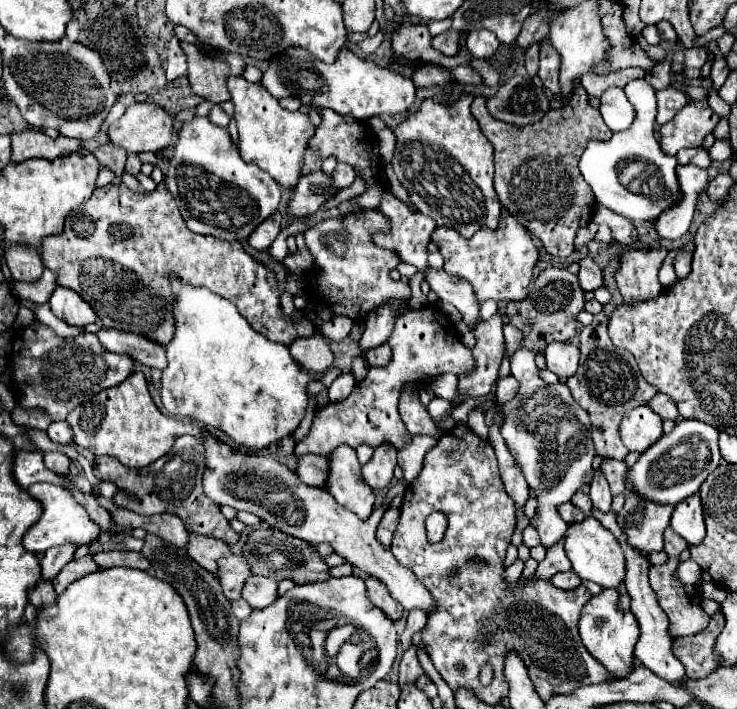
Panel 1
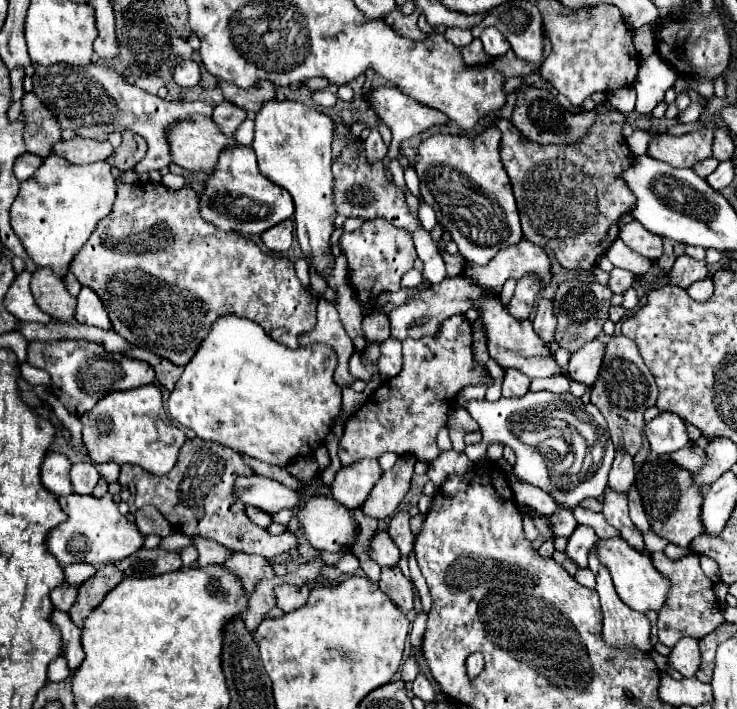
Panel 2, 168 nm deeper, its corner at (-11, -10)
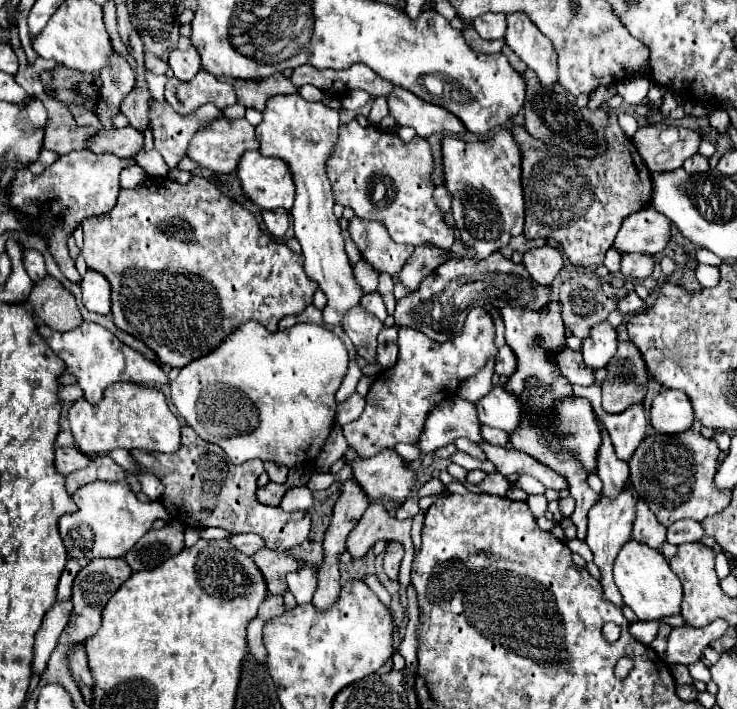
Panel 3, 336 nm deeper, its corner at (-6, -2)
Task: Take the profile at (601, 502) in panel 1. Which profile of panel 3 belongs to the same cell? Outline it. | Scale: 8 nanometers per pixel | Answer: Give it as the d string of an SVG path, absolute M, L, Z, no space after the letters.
M641 404L633 406L621 414L607 414L607 412L603 412L601 406L597 406L593 410L595 410L597 418L603 422L603 426L607 428L619 460L629 462L629 458L633 456L635 448L641 444L641 440L645 438L645 432L647 432L647 418L645 418L643 406Z

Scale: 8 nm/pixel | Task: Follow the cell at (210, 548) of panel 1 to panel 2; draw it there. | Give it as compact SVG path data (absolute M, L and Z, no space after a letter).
M236 552L230 560L224 562L224 566L232 568L232 572L236 572L244 584L244 590L248 594L252 594L256 590L256 584L264 578L272 578L276 576L272 564L268 562L268 558L264 556L252 556L252 554L244 554L244 552Z

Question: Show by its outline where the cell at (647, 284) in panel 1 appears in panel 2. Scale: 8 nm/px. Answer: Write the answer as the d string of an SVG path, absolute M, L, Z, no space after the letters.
M686 254L680 256L680 258L674 262L672 270L670 270L670 282L676 284L676 286L680 286L680 288L684 288L684 290L686 290L692 282L702 280L702 278L706 278L706 276L708 276L706 264L700 262L700 260L694 260L694 258L686 256Z

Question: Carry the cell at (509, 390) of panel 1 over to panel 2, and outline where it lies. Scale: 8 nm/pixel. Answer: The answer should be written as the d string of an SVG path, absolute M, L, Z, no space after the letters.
M506 368L504 370L504 386L502 386L502 396L524 396L530 388L530 378L524 376L516 368Z

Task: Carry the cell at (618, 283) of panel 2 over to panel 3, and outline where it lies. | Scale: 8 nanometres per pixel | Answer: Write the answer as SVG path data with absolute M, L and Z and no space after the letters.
M621 254L621 270L625 278L647 278L653 272L653 256L647 254Z

